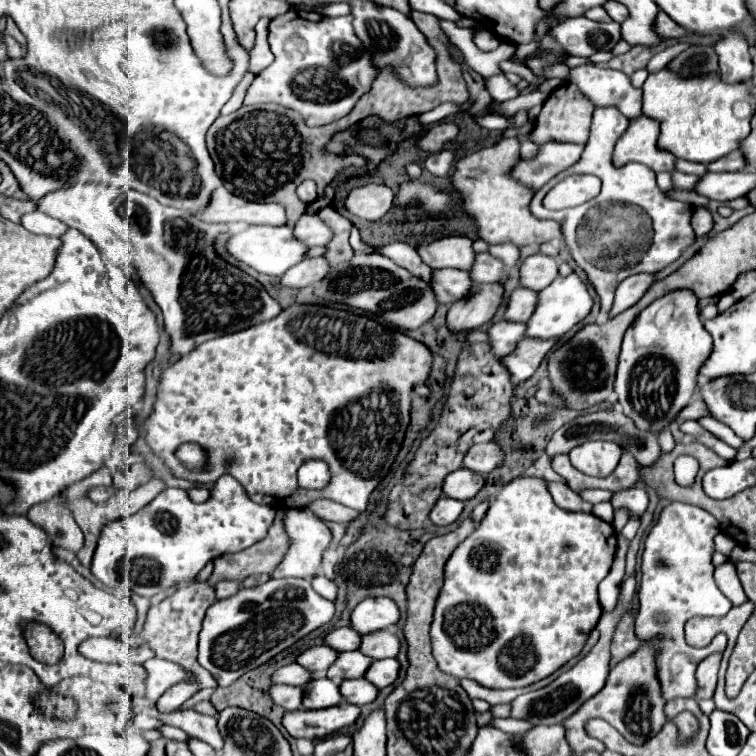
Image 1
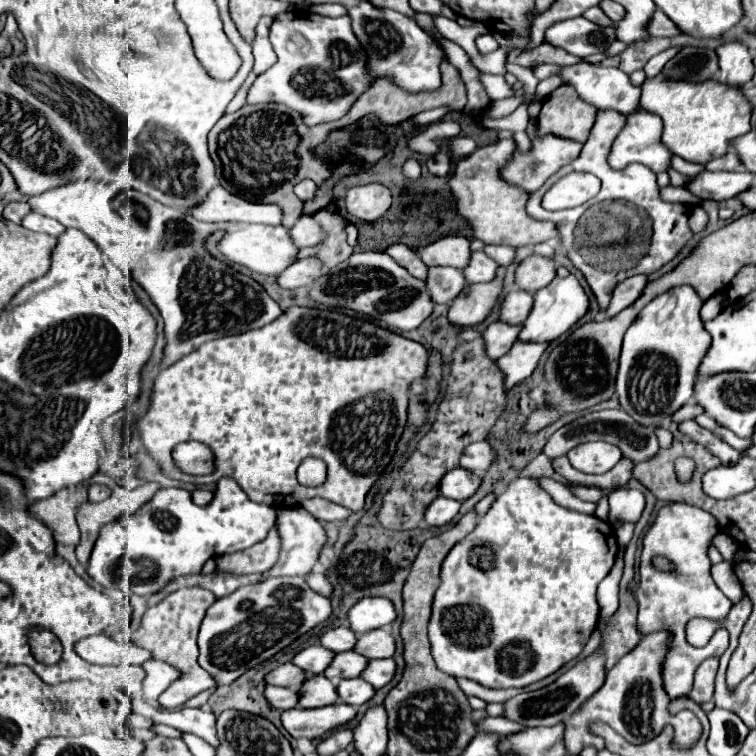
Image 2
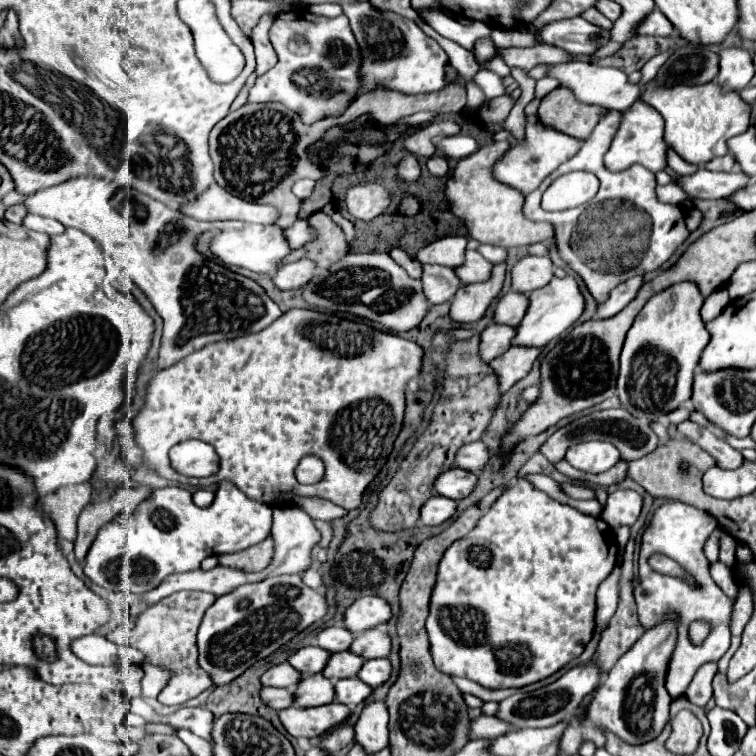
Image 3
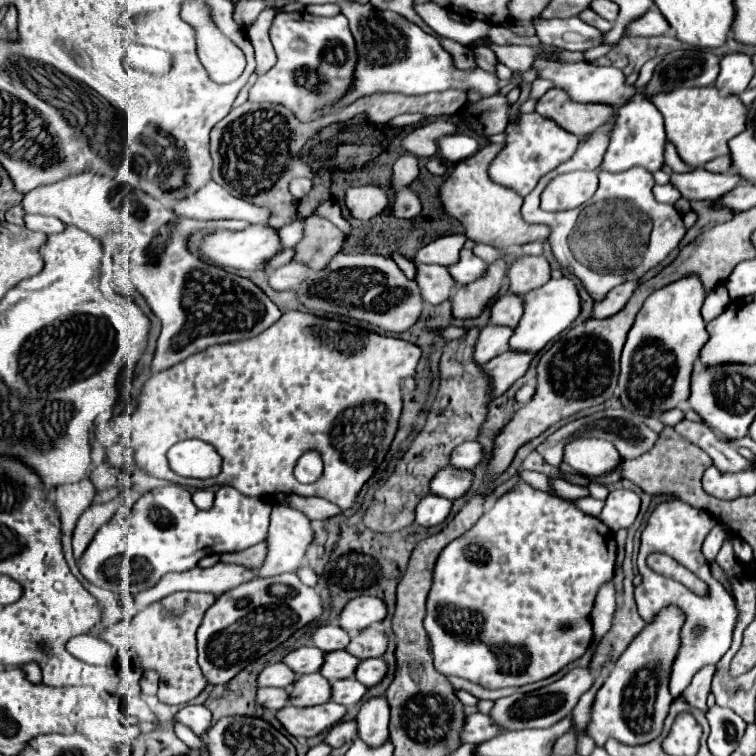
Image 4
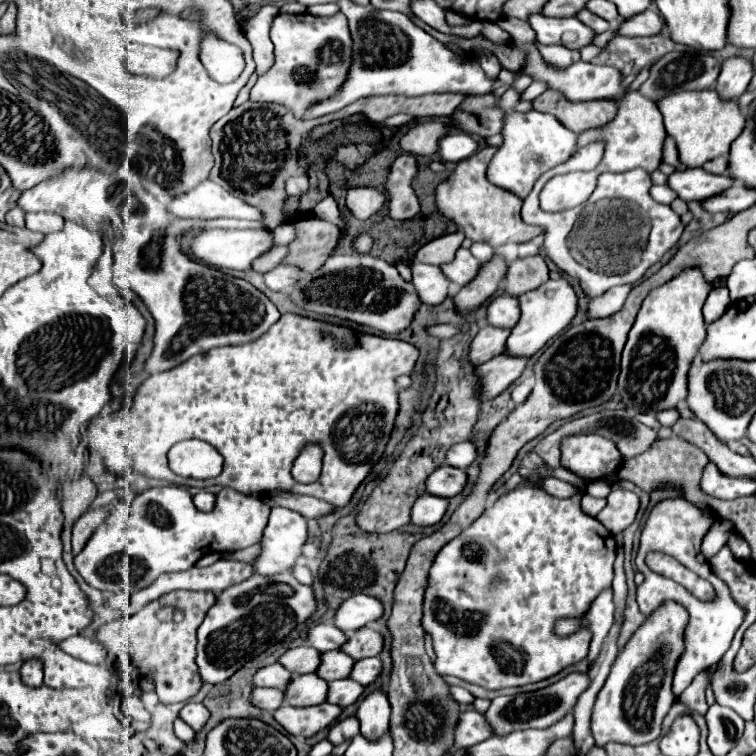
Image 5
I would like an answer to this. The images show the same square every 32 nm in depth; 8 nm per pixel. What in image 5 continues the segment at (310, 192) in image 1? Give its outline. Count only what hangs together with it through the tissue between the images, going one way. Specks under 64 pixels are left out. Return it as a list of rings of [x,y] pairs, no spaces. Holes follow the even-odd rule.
[[[296,176],[296,178],[290,178],[288,184],[286,184],[286,190],[290,196],[302,196],[306,190],[310,188],[310,182],[306,176]]]

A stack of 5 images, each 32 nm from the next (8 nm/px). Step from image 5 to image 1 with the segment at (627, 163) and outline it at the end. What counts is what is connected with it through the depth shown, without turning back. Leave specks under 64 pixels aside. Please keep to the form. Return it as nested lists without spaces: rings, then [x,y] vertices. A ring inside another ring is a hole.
[[[642,116],[640,120],[632,120],[628,132],[618,140],[614,150],[614,164],[624,166],[628,162],[640,162],[658,172],[674,172],[676,158],[668,156],[668,152],[660,152],[656,146],[660,134],[660,124],[656,120],[648,120]]]

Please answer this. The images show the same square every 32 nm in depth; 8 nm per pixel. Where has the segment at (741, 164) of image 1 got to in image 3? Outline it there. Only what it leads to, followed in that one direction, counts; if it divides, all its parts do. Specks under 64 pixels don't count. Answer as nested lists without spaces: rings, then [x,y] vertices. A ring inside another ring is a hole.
[[[728,152],[726,156],[720,156],[720,158],[716,158],[716,160],[710,160],[704,168],[706,168],[706,170],[714,170],[714,168],[728,168],[728,170],[722,170],[722,172],[730,172],[730,170],[734,170],[734,168],[736,168],[736,158],[734,158],[734,154],[732,154],[732,152]]]

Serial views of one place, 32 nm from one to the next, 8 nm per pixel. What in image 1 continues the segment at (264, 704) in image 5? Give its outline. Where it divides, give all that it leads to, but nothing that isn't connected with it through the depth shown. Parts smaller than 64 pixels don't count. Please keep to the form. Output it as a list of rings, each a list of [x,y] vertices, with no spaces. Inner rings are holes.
[[[274,684],[272,686],[274,704],[278,704],[286,710],[300,710],[302,698],[304,698],[304,690],[298,686],[288,686],[288,684]]]

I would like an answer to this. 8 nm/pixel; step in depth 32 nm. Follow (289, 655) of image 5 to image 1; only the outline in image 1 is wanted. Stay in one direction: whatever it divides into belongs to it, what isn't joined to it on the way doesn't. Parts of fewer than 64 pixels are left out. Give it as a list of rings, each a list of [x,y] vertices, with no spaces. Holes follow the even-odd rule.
[[[322,644],[322,646],[312,646],[304,654],[300,654],[298,664],[308,668],[310,672],[324,674],[334,664],[336,658],[338,658],[338,652],[326,644]]]

